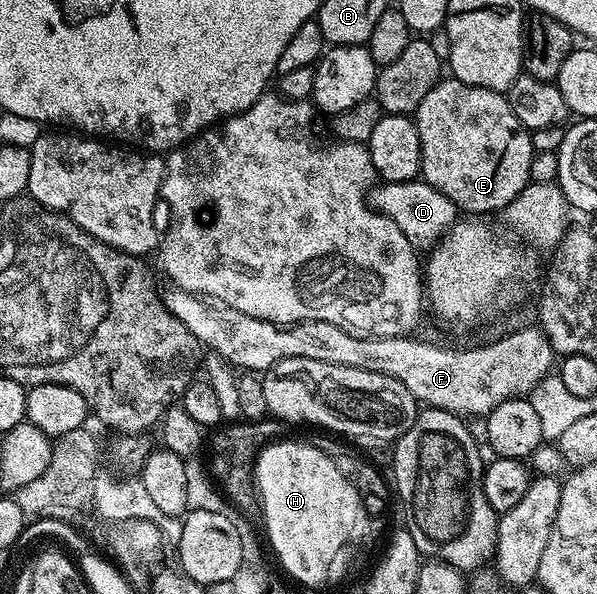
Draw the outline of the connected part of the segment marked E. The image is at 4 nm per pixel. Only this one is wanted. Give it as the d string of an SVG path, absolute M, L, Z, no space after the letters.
M442 78L419 102L415 123L421 147L421 176L426 184L439 190L465 214L500 213L530 183L529 171L533 157L533 137L523 127L508 99L495 90L471 86L462 80Z

